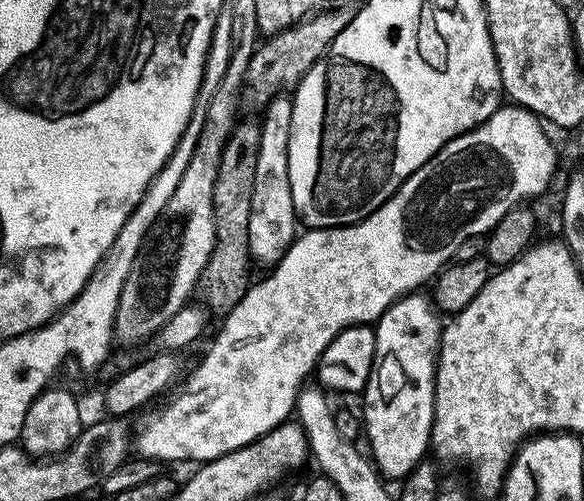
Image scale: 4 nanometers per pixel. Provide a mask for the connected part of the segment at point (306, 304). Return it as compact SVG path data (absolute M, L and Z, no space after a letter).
M503 105L498 111L494 111L480 127L474 127L471 131L466 131L464 135L459 135L455 139L449 140L437 154L421 169L414 171L403 184L388 197L380 207L369 217L365 217L360 223L351 223L347 227L316 227L304 230L291 242L291 247L278 263L270 268L271 275L267 275L263 280L252 282L248 287L245 297L237 301L237 305L232 311L226 312L223 328L215 335L215 340L211 343L211 348L207 351L207 356L196 365L191 376L187 380L182 380L183 388L164 405L160 411L155 411L152 415L144 414L143 420L139 423L139 432L134 432L133 447L142 458L162 461L164 464L171 463L174 459L196 459L196 464L202 465L210 460L219 459L225 453L236 451L242 447L248 447L253 441L257 441L265 433L269 433L274 427L281 423L288 422L289 416L295 410L295 400L298 398L301 388L304 386L307 374L316 370L319 359L323 356L323 350L330 345L333 337L337 337L346 327L357 327L360 325L371 325L379 320L388 309L394 305L395 300L402 299L404 295L418 292L423 282L434 280L435 276L455 259L457 249L461 241L469 241L469 237L474 235L486 236L488 231L509 213L509 209L526 204L527 199L534 195L539 195L551 183L551 178L555 175L555 147L551 144L551 139L547 136L548 128L544 126L538 115L534 115L526 107L518 105Z

